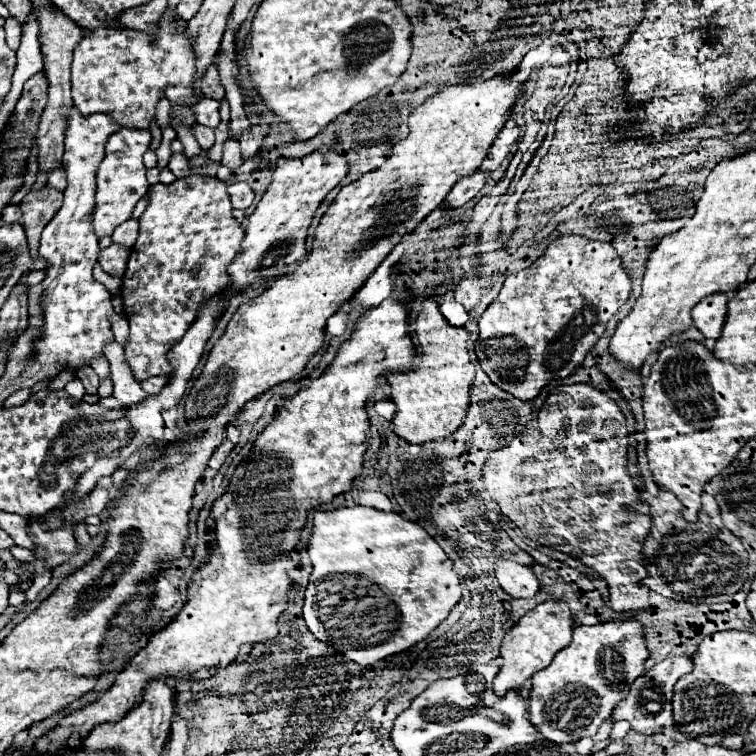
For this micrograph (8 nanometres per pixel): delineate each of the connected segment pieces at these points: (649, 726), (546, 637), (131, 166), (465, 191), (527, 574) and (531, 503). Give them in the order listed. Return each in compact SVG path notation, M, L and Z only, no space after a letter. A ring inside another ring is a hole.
M676 656L676 658L666 658L658 664L654 664L650 670L646 670L634 684L630 686L630 692L626 700L622 700L614 712L614 720L628 720L630 728L636 732L652 734L658 732L666 722L672 720L672 694L674 694L674 684L678 682L680 676L692 672L692 656Z
M546 600L546 602L538 604L536 608L532 608L526 616L522 616L502 640L500 654L502 654L504 662L502 662L500 672L494 678L494 684L492 684L494 692L498 696L502 696L508 690L522 688L526 678L530 678L534 672L546 668L552 662L554 654L570 644L572 626L574 626L574 622L570 616L570 608L562 600Z
M122 128L110 136L106 144L106 156L98 166L96 172L96 206L92 212L92 228L98 238L110 236L112 230L132 216L136 202L146 194L148 180L146 180L146 166L142 164L142 154L150 148L150 132L148 130L134 130Z
M474 172L474 176L466 176L462 180L458 180L458 184L454 184L454 188L450 190L450 194L444 200L446 208L460 208L464 206L470 198L474 198L482 186L486 184L486 172Z
M506 560L496 564L496 578L502 590L512 598L532 598L540 586L530 566L522 566Z
M580 382L578 388L570 388L570 396L568 396L568 394L548 394L546 402L542 404L542 410L540 410L538 420L542 420L542 426L546 426L546 420L550 418L549 438L546 438L545 435L540 432L537 421L530 421L525 426L525 430L520 435L520 439L514 439L509 445L500 447L492 452L492 457L484 464L484 468L482 468L482 484L484 486L477 487L476 494L485 494L491 497L492 504L499 505L502 514L504 514L506 518L510 518L510 520L524 532L526 538L534 540L534 542L540 544L540 546L548 546L548 548L554 548L554 550L558 550L558 552L564 552L564 554L568 554L568 556L580 560L582 564L586 564L586 566L592 568L594 572L598 572L600 578L604 578L604 580L608 582L610 590L612 590L612 608L614 608L614 610L618 610L618 612L642 610L642 608L648 606L648 588L640 584L642 578L648 576L648 570L646 570L646 566L642 564L642 562L644 562L644 560L642 560L642 546L644 546L644 540L646 540L646 536L648 536L648 530L650 530L650 524L652 524L652 516L650 516L650 504L640 498L640 490L634 486L634 478L628 474L627 440L629 435L627 431L627 421L624 430L620 430L620 422L616 422L614 416L618 416L618 412L622 412L622 408L620 408L612 398L608 398L602 390L594 388L592 384ZM570 396L574 396L574 400L578 400L578 402L588 402L588 416L598 416L598 420L590 420L590 418L586 416L586 408L582 408L582 404L578 404L578 402L570 402ZM592 426L598 428L598 432L602 432L602 436L594 436L594 442L592 442L592 444L582 444L582 448L568 444L570 440L574 442L576 438L580 438L580 436L582 436L582 430L584 430L584 438L588 438L588 428L592 428Z

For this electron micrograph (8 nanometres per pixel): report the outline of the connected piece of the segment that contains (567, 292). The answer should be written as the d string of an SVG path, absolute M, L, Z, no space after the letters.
M560 236L530 268L508 276L500 294L478 318L480 338L476 342L476 356L482 370L496 386L508 390L514 398L536 398L550 380L570 376L574 368L584 362L586 352L604 334L608 320L626 302L628 294L630 276L610 242L588 240L584 236Z

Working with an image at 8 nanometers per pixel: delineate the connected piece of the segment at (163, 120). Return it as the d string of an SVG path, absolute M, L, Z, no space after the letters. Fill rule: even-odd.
M162 100L162 102L158 102L158 106L156 106L158 110L156 110L156 124L158 124L158 128L162 130L162 128L166 128L166 126L170 126L170 100Z

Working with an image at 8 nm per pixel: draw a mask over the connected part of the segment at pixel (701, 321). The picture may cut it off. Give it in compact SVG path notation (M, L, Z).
M714 294L714 296L706 296L702 302L696 304L694 312L692 312L692 320L694 326L712 340L720 338L722 326L724 326L724 318L726 318L726 302L728 302L730 294Z

